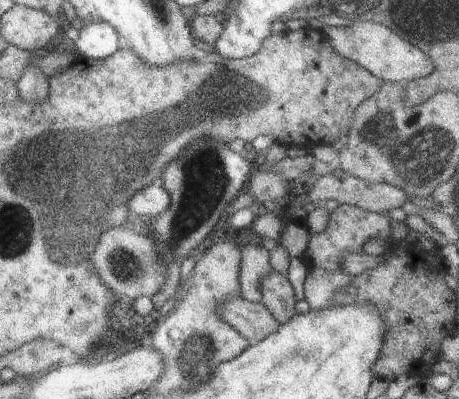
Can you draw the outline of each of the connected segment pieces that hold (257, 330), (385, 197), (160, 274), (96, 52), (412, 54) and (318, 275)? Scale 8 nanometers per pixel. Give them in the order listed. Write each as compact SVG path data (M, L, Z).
M242 297L221 303L219 315L250 343L262 340L282 326L262 302L246 302Z
M339 166L333 168L330 174L319 176L310 189L308 196L313 206L326 200L336 200L340 205L352 205L371 213L388 214L389 210L400 207L406 202L408 196L402 189L386 183L367 183L362 179L352 176Z
M128 225L112 227L102 232L89 259L100 280L127 303L133 302L139 296L152 298L165 281L166 271L159 267L161 261L152 238Z
M87 23L79 25L79 38L75 42L74 53L78 58L104 60L111 57L120 47L114 28L108 23Z
M368 18L354 21L347 27L326 26L323 32L330 41L334 52L343 59L351 60L368 72L377 76L383 83L400 82L407 83L417 81L428 76L434 70L434 63L422 50L418 50L414 44L402 40L395 35L393 30L386 28L383 24L370 21Z
M316 265L307 269L304 294L311 298L311 309L321 311L333 304L333 296L353 281L354 276L329 271Z

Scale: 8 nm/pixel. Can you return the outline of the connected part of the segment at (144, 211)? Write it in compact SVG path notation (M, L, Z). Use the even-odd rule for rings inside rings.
M156 179L130 197L127 207L130 214L136 219L151 220L168 208L169 196L162 186L161 180Z

